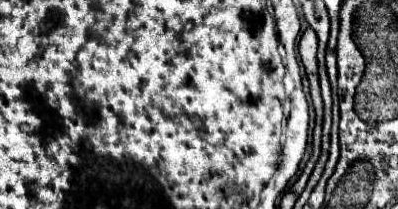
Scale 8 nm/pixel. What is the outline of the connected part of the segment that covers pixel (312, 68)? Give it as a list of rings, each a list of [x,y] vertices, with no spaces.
[[[307,28],[301,36],[299,42],[299,54],[301,54],[301,62],[305,66],[307,72],[307,80],[311,84],[311,94],[313,90],[319,90],[319,66],[317,66],[317,34]]]

